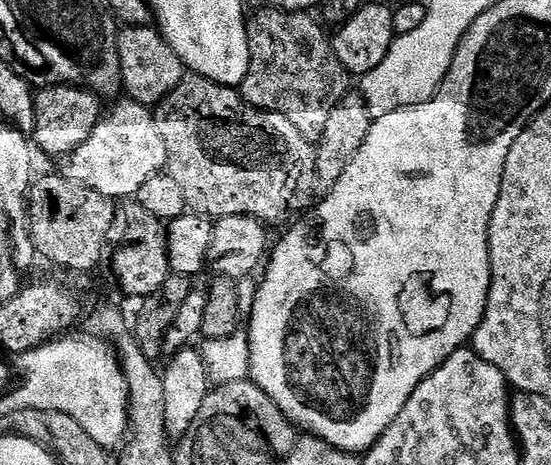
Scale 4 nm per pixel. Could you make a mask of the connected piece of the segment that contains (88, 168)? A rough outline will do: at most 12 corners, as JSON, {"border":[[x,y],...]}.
{"border":[[122,100],[64,177],[112,200],[167,166],[156,115]]}

